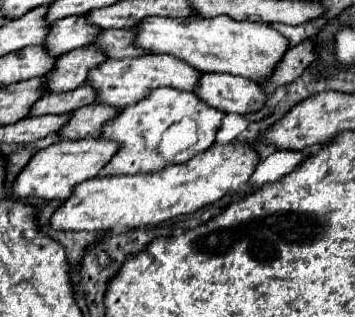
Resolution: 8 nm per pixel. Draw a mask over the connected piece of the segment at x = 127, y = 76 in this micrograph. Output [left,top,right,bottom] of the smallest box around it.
[88,55,202,109]

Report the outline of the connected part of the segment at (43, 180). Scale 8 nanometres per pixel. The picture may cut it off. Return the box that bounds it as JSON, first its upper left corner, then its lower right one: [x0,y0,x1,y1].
[14,139,120,201]

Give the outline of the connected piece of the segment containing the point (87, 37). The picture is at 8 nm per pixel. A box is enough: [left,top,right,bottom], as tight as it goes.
[46,15,98,55]

